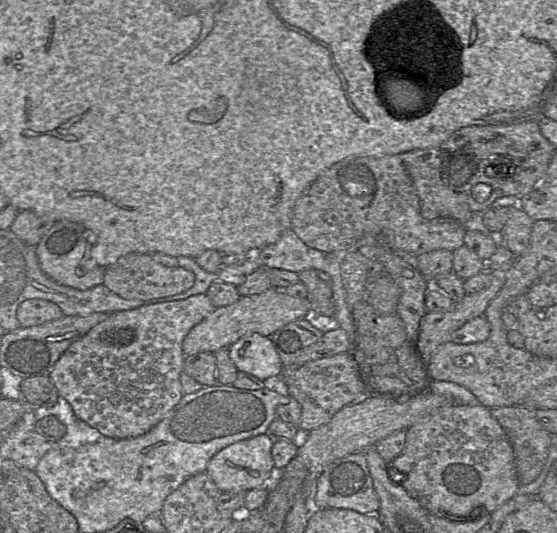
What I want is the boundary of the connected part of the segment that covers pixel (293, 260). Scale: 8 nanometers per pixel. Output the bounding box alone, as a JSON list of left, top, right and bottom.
[255,228,327,273]

